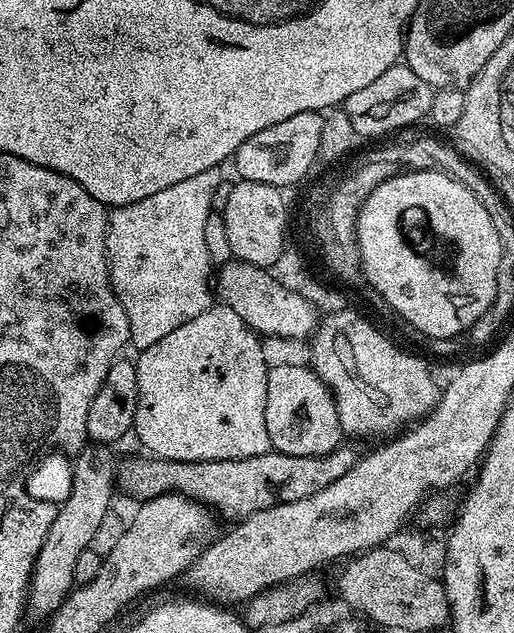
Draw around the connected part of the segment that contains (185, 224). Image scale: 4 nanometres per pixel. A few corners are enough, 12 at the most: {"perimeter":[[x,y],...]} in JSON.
{"perimeter":[[221,171],[111,209],[112,293],[136,350],[214,304]]}

